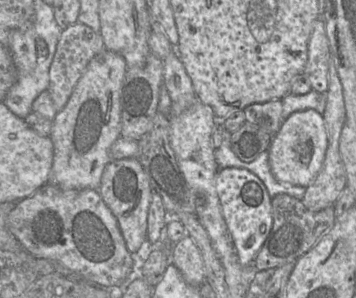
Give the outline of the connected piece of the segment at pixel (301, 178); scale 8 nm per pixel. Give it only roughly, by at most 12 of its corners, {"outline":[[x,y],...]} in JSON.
{"outline":[[323,115],[287,117],[268,158],[282,183],[309,186],[328,146]]}

